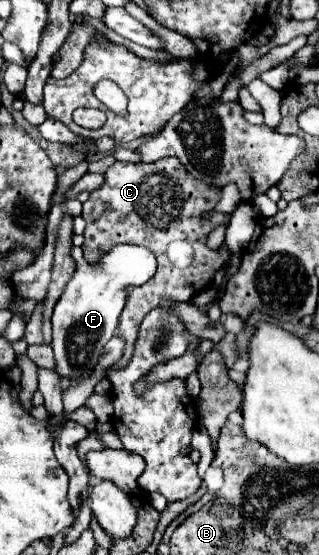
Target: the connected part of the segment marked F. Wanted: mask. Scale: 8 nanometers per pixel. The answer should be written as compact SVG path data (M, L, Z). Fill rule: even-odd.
M119 244L109 254L105 254L99 264L89 264L79 246L72 246L71 256L75 260L75 274L69 280L65 292L53 308L53 356L55 372L59 378L69 382L83 380L97 366L103 346L111 340L117 330L119 314L125 306L125 286L145 284L155 274L155 256L143 246Z

